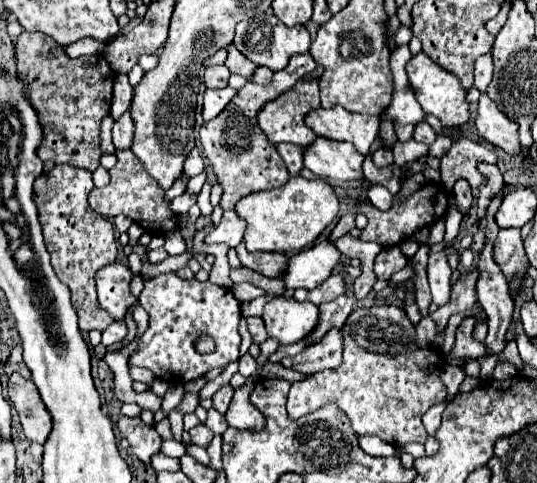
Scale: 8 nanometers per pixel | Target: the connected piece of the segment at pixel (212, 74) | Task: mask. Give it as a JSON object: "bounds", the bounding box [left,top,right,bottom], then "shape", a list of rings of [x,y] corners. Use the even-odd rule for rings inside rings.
{"bounds":[205,66,229,88],"shape":[[[209,66],[205,68],[205,86],[207,88],[223,88],[229,80],[229,70],[225,66]]]}

